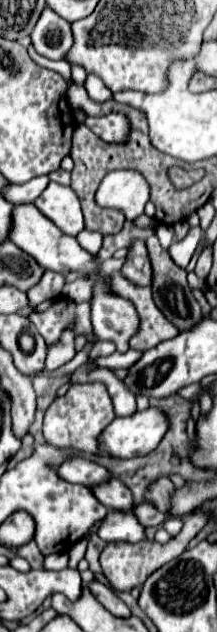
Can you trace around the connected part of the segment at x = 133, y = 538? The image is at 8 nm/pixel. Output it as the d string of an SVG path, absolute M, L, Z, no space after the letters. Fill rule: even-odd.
M109 511L109 515L103 519L99 533L103 541L127 541L127 543L139 543L145 541L145 527L137 521L135 515L117 515L117 511Z

